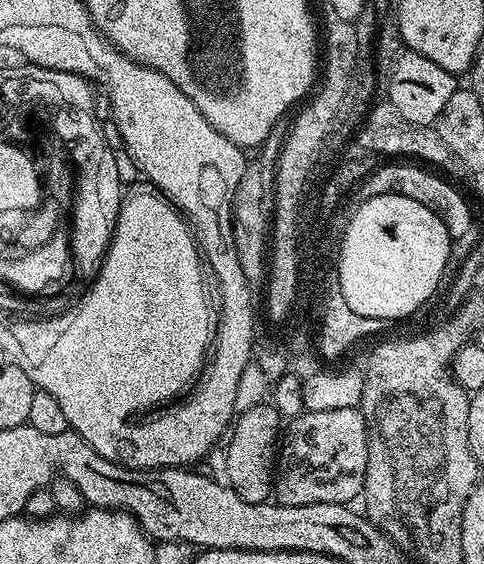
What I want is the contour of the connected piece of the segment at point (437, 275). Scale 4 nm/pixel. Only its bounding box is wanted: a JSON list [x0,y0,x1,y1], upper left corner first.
[336,194,452,322]

